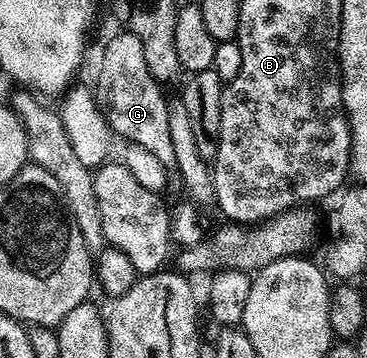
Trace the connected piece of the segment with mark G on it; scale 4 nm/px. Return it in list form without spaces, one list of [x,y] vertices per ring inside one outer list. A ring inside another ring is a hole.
[[[126,29],[120,30],[120,35],[113,36],[104,45],[103,56],[99,59],[99,76],[93,83],[93,90],[99,110],[116,136],[119,134],[123,141],[149,149],[163,167],[175,167],[166,113],[168,96],[163,95],[164,88],[149,73],[149,65],[145,65],[141,41],[137,41],[137,37],[130,35]]]

